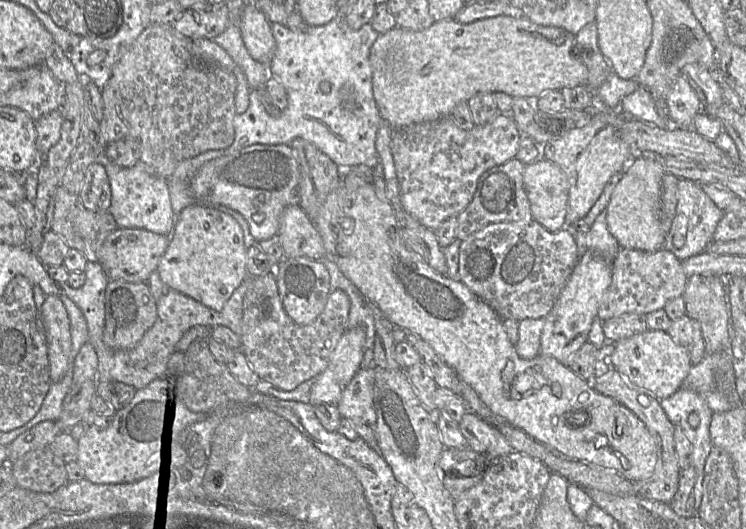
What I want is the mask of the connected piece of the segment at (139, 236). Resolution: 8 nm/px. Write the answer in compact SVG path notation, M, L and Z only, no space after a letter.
M117 228L110 233L98 251L101 264L109 280L123 280L129 283L147 283L152 272L168 248L170 236L159 235L145 229Z

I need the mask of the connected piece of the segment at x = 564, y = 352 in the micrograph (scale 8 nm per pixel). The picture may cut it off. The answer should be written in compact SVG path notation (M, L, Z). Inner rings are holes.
M588 251L579 256L560 296L545 317L540 341L541 355L553 357L567 365L571 356L587 341L592 323L598 316L599 303L611 278L611 261Z

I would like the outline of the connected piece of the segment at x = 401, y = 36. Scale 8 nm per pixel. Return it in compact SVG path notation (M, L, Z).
M518 12L469 24L445 19L423 31L395 27L380 35L370 49L373 96L383 121L393 129L450 116L460 103L478 93L504 92L513 98L535 101L548 91L586 85L588 69L574 54L575 39L565 29L538 25Z

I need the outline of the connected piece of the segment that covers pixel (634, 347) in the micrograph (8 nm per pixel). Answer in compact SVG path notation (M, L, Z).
M649 329L614 343L611 364L630 385L647 391L658 400L677 392L692 367L685 347L675 343L667 332Z

